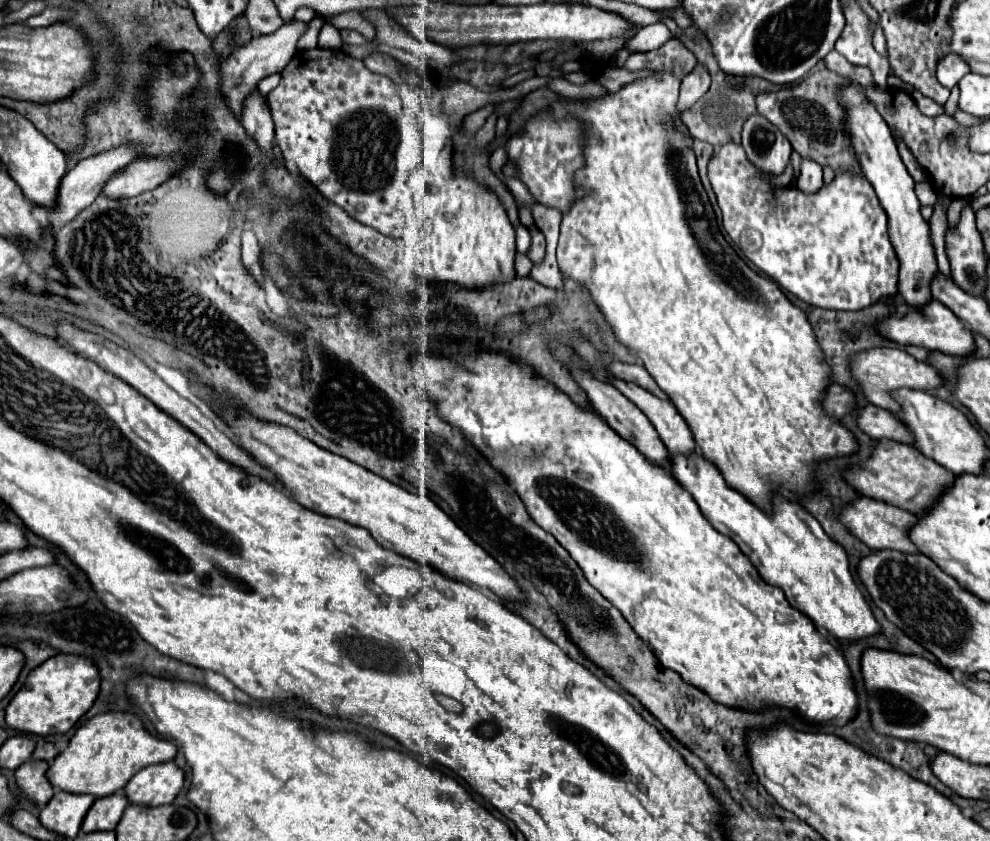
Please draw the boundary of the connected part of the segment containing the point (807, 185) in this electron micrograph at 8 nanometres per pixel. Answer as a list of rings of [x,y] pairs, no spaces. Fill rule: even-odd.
[[[804,158],[802,160],[802,172],[800,172],[796,186],[800,188],[800,192],[818,192],[822,188],[822,168],[820,168],[820,164]]]

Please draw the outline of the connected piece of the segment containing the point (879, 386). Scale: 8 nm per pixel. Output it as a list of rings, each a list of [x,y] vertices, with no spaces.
[[[874,348],[874,350],[852,356],[852,372],[858,378],[858,382],[862,384],[866,398],[872,404],[876,404],[878,408],[884,408],[890,412],[900,412],[900,404],[890,396],[894,390],[910,388],[910,390],[930,392],[944,384],[942,376],[938,374],[938,370],[932,364],[918,362],[914,356],[910,356],[908,352],[898,350],[898,348]]]

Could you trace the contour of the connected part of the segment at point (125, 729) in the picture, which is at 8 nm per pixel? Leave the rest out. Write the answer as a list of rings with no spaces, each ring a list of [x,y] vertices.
[[[106,712],[106,714],[98,714],[94,718],[90,718],[88,722],[84,722],[72,736],[68,748],[64,752],[60,752],[56,756],[56,760],[50,764],[48,770],[48,780],[52,782],[52,786],[64,790],[64,792],[72,792],[72,794],[92,794],[96,798],[102,796],[110,796],[118,790],[122,790],[128,780],[140,772],[142,768],[150,766],[150,764],[160,764],[160,762],[168,762],[176,756],[176,746],[168,740],[160,740],[156,736],[152,736],[146,728],[144,722],[130,712]]]

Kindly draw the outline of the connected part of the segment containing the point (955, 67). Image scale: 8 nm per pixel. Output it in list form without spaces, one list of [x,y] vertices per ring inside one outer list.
[[[948,54],[940,64],[938,64],[938,82],[944,84],[946,88],[952,88],[960,82],[962,76],[970,72],[970,66],[966,60],[958,54]]]

